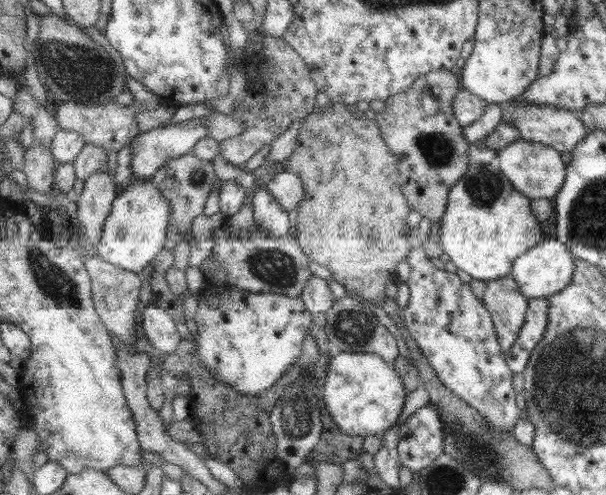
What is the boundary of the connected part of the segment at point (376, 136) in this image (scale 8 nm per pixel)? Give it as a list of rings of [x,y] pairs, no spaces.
[[[331,101],[326,111],[315,111],[312,115],[306,117],[305,124],[302,125],[300,134],[298,135],[298,144],[292,156],[284,161],[281,166],[284,171],[290,171],[292,174],[297,174],[304,183],[305,197],[297,211],[297,243],[302,247],[302,250],[309,255],[309,260],[324,266],[332,274],[332,278],[339,284],[344,285],[346,290],[353,291],[361,300],[369,299],[376,305],[386,302],[386,286],[390,286],[391,280],[396,280],[394,270],[398,266],[398,262],[402,262],[404,258],[410,256],[410,230],[409,216],[413,211],[410,208],[408,199],[402,192],[401,178],[398,170],[399,157],[394,156],[386,144],[385,138],[382,136],[379,124],[375,119],[368,119],[363,116],[356,118],[352,114],[344,102]]]

